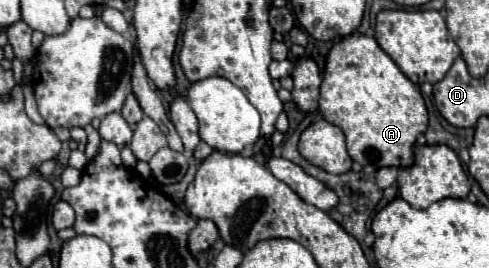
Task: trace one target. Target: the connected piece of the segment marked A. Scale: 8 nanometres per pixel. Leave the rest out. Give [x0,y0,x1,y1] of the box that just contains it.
[319,35,427,167]

